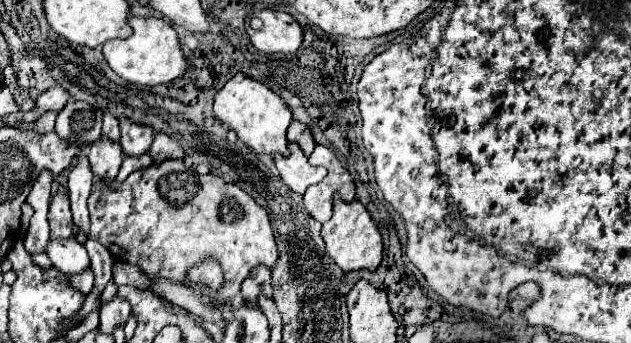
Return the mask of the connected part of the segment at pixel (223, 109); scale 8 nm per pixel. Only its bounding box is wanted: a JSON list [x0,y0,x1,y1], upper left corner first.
[213,73,293,155]

